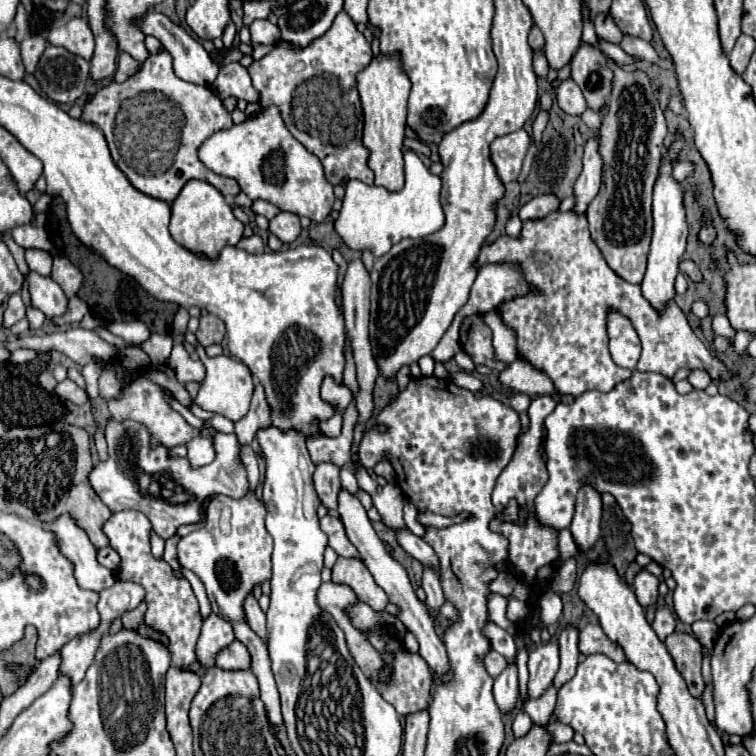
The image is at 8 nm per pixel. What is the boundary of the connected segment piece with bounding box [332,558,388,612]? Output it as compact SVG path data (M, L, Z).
M338 558L332 568L332 582L350 586L356 592L356 596L376 612L384 610L388 604L386 592L380 586L376 586L368 568L356 558Z

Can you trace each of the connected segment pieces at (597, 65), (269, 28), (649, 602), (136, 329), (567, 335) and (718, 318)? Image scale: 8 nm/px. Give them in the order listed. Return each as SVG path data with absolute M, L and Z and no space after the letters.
M582 44L574 54L570 66L572 80L580 86L588 106L594 112L600 112L612 92L612 70L606 66L604 56L596 48Z
M254 20L250 24L250 36L252 36L252 46L258 44L274 44L280 38L280 30L278 26L270 24L268 20Z
M640 570L634 578L634 592L640 600L640 604L644 608L648 606L654 606L656 604L656 598L658 598L658 578L654 574L650 574L648 570Z
M136 320L136 322L108 322L110 324L110 332L116 336L122 336L124 340L132 342L132 344L142 344L148 336L150 336L150 328Z
M556 210L542 220L524 222L520 238L500 236L494 244L482 248L478 266L488 262L514 262L522 268L526 280L536 286L536 292L504 302L498 312L518 334L520 356L554 380L554 398L560 394L580 396L586 390L610 392L616 384L632 376L630 370L616 366L610 358L606 334L608 312L618 312L632 322L642 342L642 356L638 360L640 372L658 372L672 378L680 368L700 368L706 370L714 382L728 378L724 362L708 352L674 300L670 300L662 312L652 308L642 296L640 286L622 280L606 264L590 238L586 216Z
M714 314L712 318L712 328L718 336L726 336L726 338L734 338L734 330L730 328L730 322L724 314Z

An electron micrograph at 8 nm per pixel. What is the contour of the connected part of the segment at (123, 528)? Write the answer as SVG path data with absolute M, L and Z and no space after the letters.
M136 510L116 512L104 524L104 534L110 540L110 546L122 558L116 578L132 580L132 582L138 582L144 586L146 604L148 604L148 610L144 614L144 624L168 638L172 664L178 668L188 668L192 662L196 662L196 640L198 640L200 628L202 628L198 600L186 578L176 576L174 570L164 560L154 558L154 554L150 550L150 530L152 530L150 520L142 512L136 512Z

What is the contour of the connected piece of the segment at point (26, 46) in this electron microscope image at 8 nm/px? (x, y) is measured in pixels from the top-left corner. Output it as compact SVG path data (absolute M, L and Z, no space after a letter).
M32 34L26 40L22 40L22 60L26 66L26 72L32 74L36 70L36 64L46 48L46 40L42 34Z

